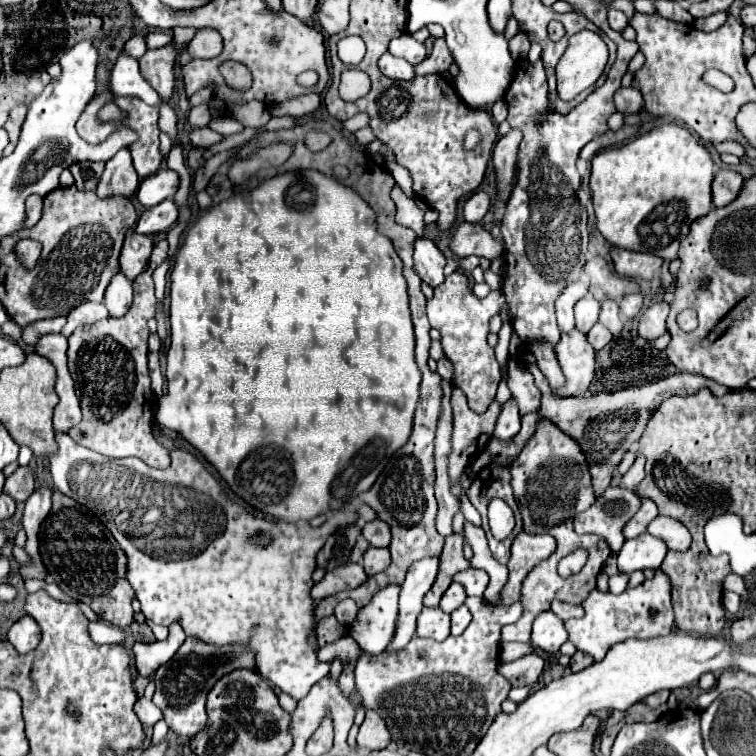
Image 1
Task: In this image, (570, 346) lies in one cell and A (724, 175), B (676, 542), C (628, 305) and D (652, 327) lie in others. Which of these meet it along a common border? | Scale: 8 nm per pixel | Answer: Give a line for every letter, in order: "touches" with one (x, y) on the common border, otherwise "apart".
A: apart
B: apart
C: apart
D: apart

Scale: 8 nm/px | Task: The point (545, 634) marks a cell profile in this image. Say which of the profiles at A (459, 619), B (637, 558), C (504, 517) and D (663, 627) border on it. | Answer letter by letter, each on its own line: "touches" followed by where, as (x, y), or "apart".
A: apart
B: apart
C: apart
D: touches (566, 630)

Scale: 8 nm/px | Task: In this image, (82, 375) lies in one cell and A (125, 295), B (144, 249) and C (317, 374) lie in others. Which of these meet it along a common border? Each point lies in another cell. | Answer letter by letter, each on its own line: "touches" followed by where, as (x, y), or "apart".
A: touches (130, 305)
B: touches (148, 261)
C: touches (155, 410)

